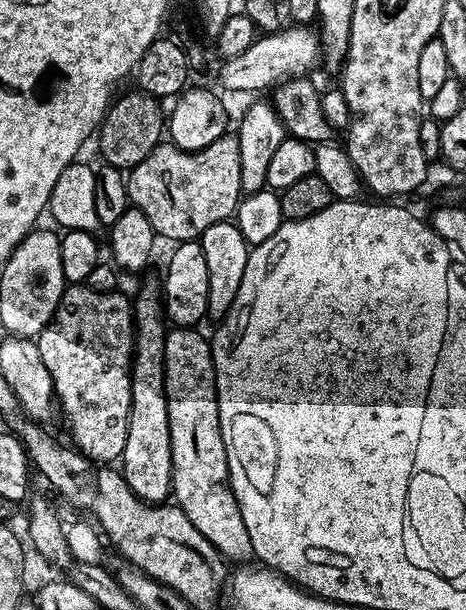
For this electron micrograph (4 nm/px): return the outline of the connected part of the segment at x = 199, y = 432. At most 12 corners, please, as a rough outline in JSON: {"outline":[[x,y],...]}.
{"outline":[[165,335],[176,506],[253,558],[229,483],[207,338]]}

